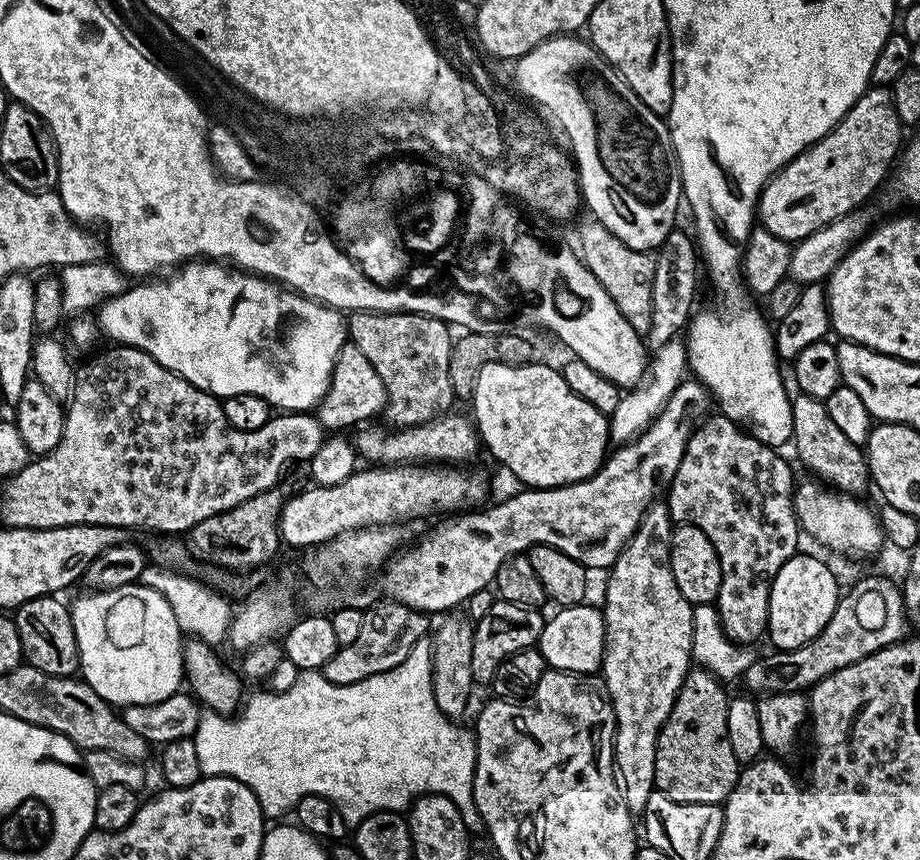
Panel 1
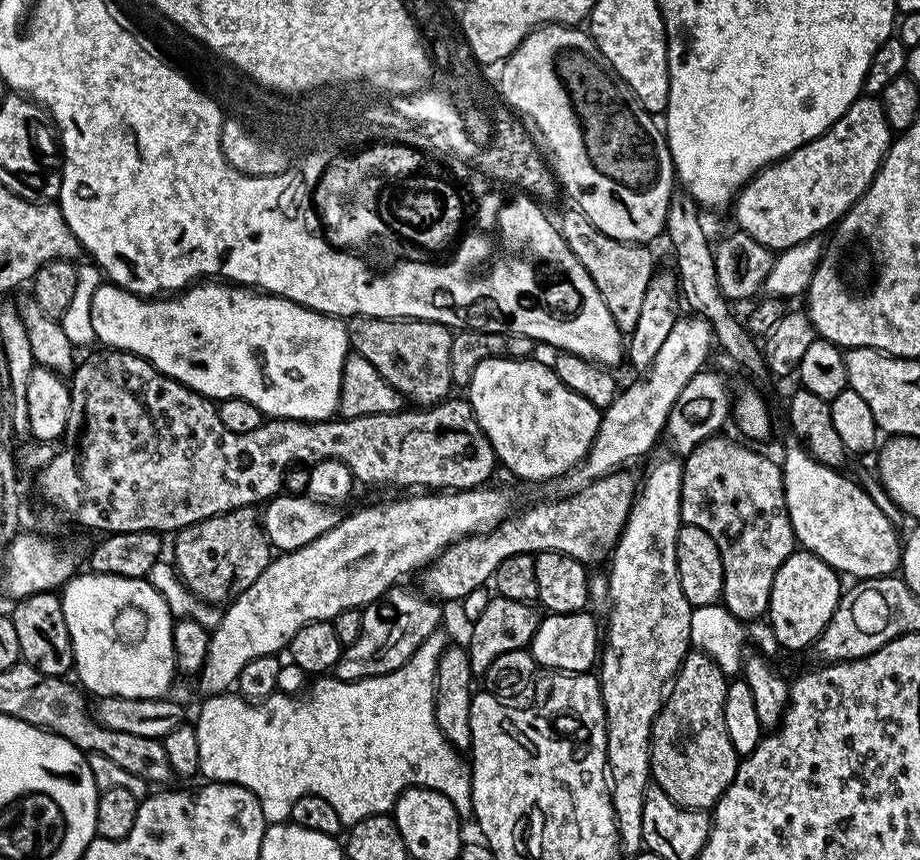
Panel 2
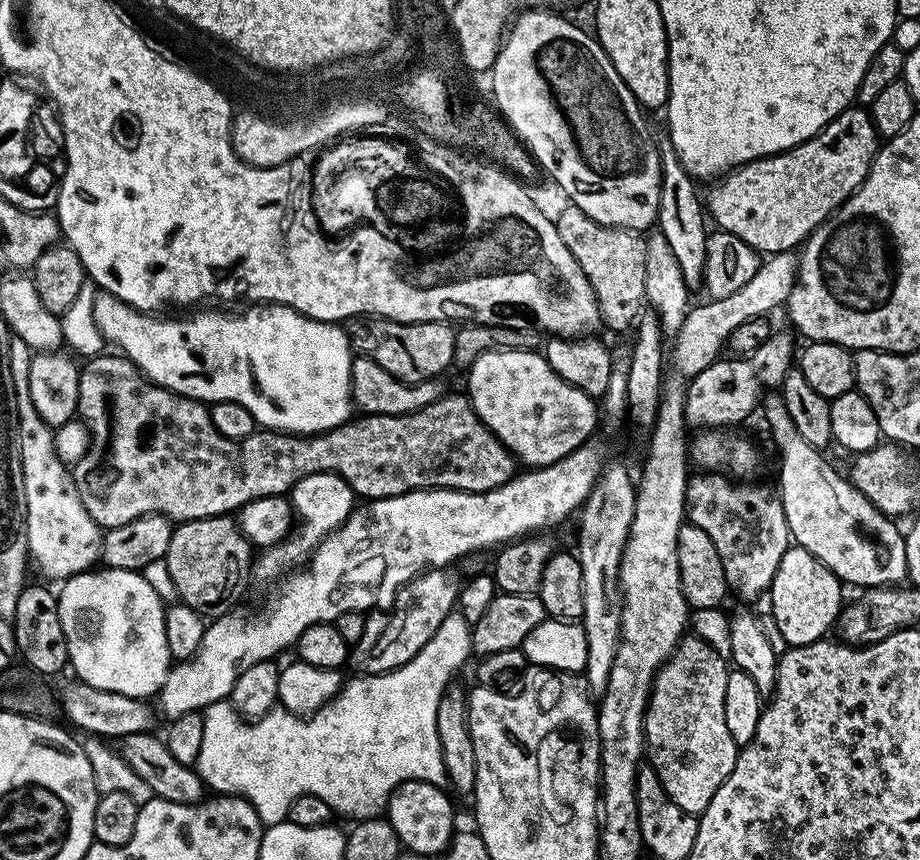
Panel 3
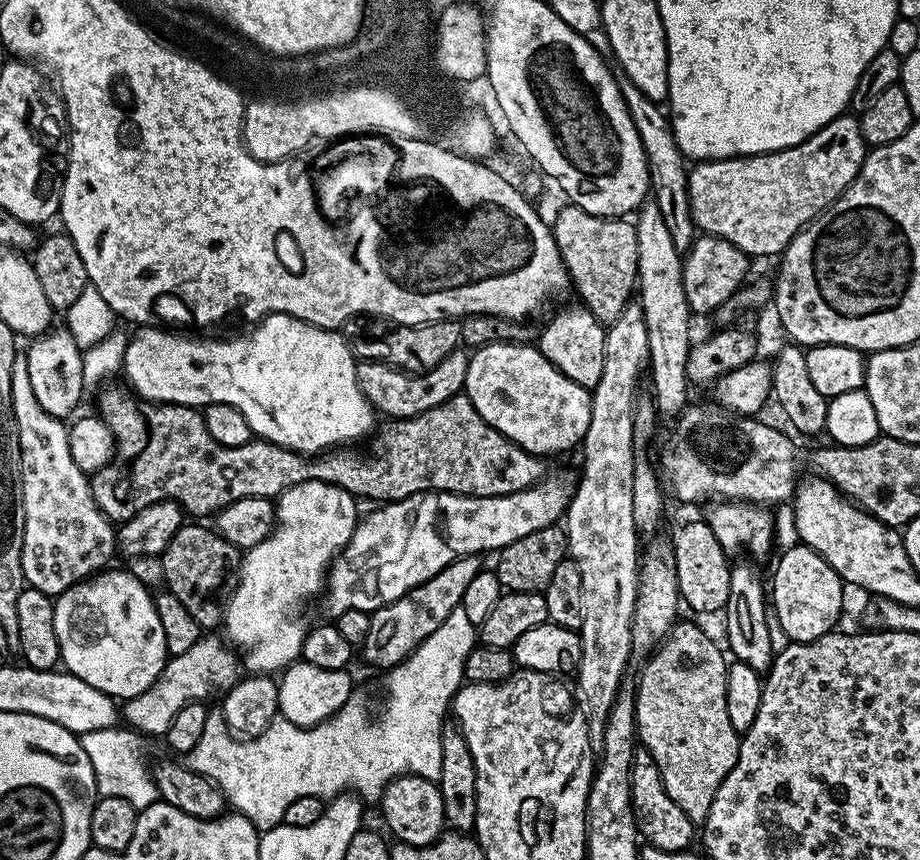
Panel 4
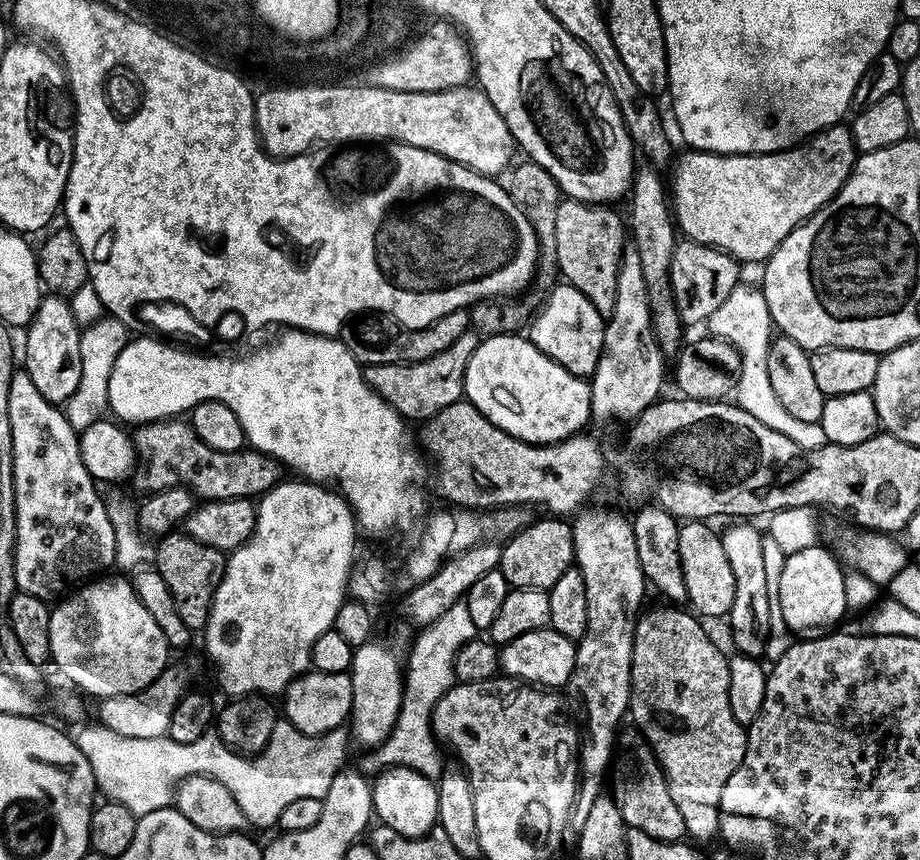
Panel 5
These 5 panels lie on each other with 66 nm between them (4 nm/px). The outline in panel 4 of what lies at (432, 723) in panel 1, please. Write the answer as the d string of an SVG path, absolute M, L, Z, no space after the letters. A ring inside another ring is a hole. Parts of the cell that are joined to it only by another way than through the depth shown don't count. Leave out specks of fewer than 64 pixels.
M460 607L450 610L448 617L400 664L387 669L384 680L384 709L377 720L368 724L368 704L353 694L347 702L330 718L312 728L294 726L294 722L277 718L252 740L237 738L228 731L224 716L219 710L209 711L206 730L192 752L187 753L186 763L198 774L210 778L221 792L227 803L232 804L237 813L246 818L261 833L276 828L286 814L286 806L297 798L316 796L325 802L344 793L359 796L361 801L379 801L386 786L398 776L421 776L427 780L439 781L442 774L442 742L440 715L449 711L456 691L465 683L464 667L466 658L478 644L478 628L466 618L466 610Z

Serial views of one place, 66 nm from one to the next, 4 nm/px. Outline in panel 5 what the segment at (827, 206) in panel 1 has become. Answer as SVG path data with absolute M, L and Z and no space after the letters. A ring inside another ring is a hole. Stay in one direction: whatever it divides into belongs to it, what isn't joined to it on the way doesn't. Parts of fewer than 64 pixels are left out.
M843 123L779 152L721 154L685 151L670 180L674 223L687 239L729 252L737 262L763 262L803 220L838 194L856 165L852 129Z

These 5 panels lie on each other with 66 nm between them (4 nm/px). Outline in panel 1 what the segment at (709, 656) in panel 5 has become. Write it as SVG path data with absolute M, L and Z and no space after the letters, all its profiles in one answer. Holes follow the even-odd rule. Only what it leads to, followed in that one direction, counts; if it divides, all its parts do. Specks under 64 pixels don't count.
M705 670L689 671L684 684L678 690L674 706L658 734L654 758L656 788L674 802L723 805L736 785L736 777L740 775L742 768L734 758L734 750L730 750L730 738L726 730L726 710L730 696L729 693L724 693L724 690L725 685L712 673Z

